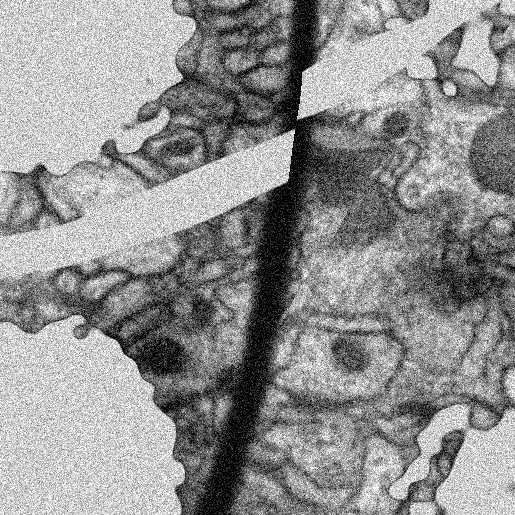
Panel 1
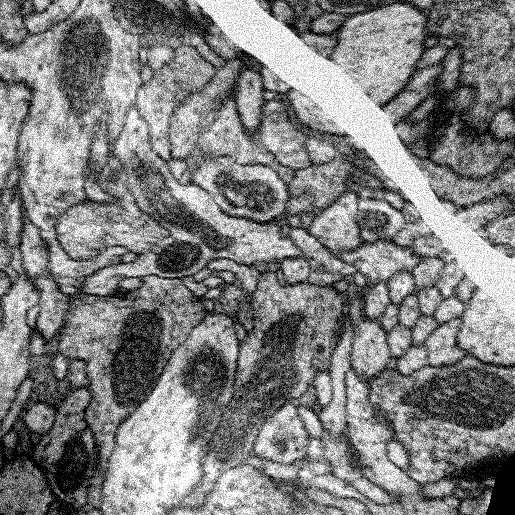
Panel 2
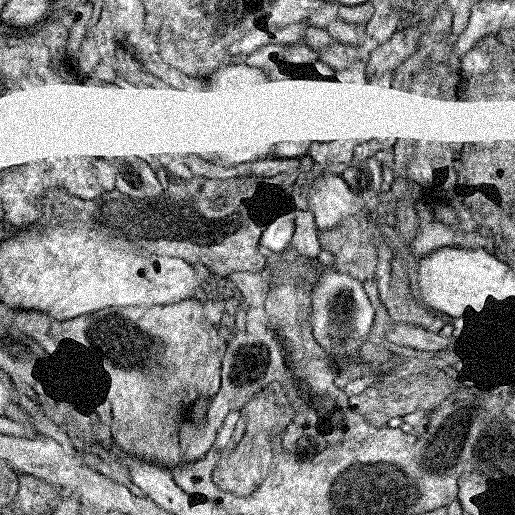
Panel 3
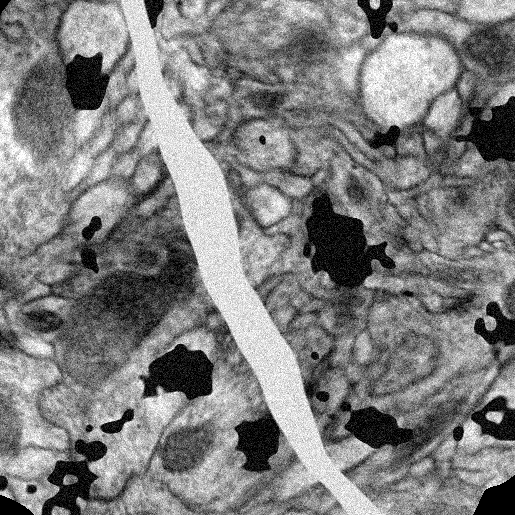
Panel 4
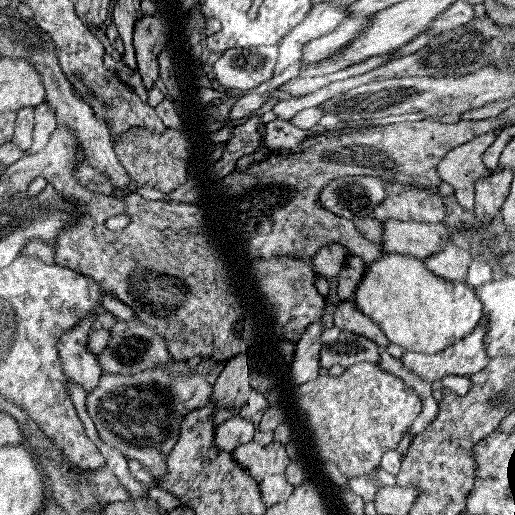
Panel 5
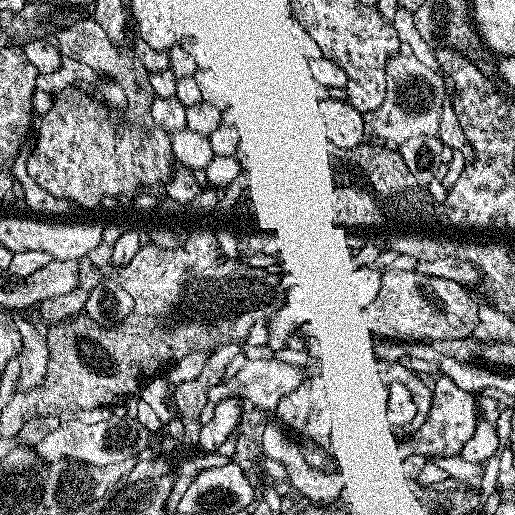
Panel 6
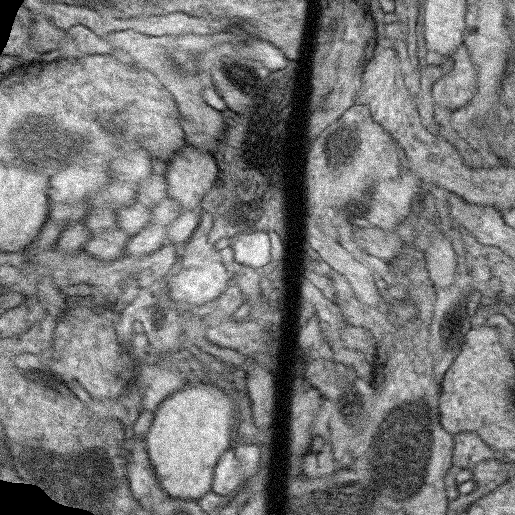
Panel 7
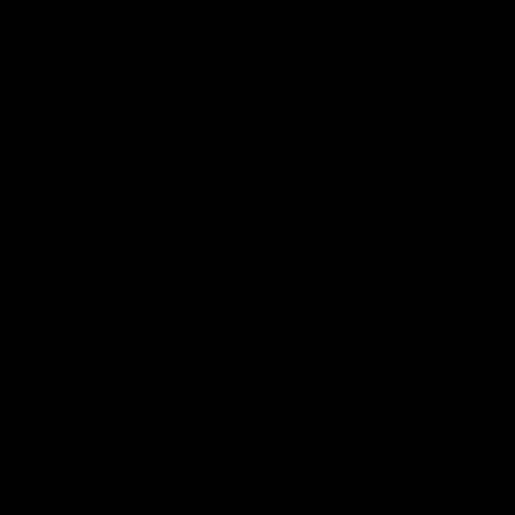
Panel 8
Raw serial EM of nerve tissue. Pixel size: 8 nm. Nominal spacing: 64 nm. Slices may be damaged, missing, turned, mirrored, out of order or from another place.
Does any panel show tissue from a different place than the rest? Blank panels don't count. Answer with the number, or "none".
none

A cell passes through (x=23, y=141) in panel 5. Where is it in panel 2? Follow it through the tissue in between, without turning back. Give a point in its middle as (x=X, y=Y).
(x=133, y=331)

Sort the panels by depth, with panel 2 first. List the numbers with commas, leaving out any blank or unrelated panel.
2, 3, 4, 7, 1, 6, 5

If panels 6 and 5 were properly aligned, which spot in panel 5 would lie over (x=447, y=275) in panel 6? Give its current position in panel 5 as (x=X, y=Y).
(x=121, y=179)

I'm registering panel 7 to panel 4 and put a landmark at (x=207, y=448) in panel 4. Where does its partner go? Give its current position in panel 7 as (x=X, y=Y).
(x=344, y=172)

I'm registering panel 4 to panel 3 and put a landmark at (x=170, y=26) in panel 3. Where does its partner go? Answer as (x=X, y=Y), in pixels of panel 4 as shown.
(x=10, y=219)

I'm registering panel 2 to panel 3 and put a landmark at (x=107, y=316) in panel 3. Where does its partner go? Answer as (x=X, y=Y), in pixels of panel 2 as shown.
(x=144, y=387)

